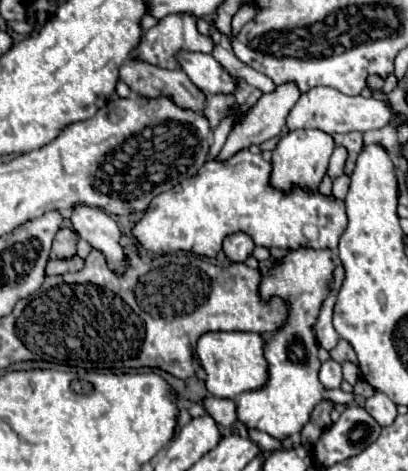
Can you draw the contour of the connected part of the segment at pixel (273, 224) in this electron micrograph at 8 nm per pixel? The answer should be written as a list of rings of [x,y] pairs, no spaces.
[[[242,150],[226,162],[210,160],[186,182],[152,200],[144,218],[134,226],[134,236],[152,252],[186,250],[214,258],[222,240],[234,232],[246,232],[256,246],[266,248],[328,248],[338,250],[338,238],[346,226],[346,206],[334,196],[294,186],[290,192],[270,184],[270,162],[262,152]]]

